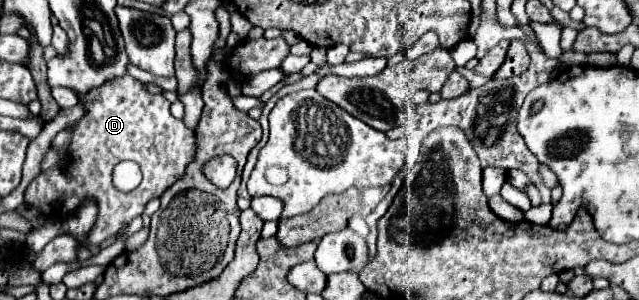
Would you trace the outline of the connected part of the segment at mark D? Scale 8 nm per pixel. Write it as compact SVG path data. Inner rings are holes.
M130 75L86 93L80 101L88 113L70 129L60 131L52 141L54 147L72 157L72 165L38 175L28 185L24 201L42 215L52 215L70 213L86 197L94 197L100 211L94 229L88 233L88 243L100 245L108 237L118 235L134 217L142 215L150 199L160 197L170 185L182 179L182 173L196 155L196 137L184 121L170 115L170 103L162 95L148 93L144 85ZM124 159L136 161L144 175L142 183L130 193L122 193L112 185L112 169Z

